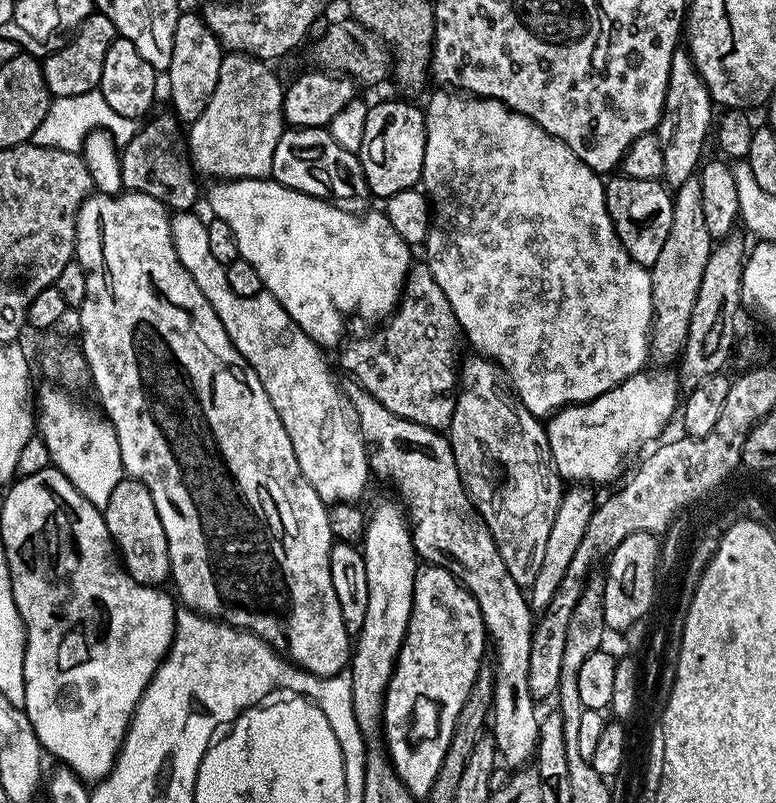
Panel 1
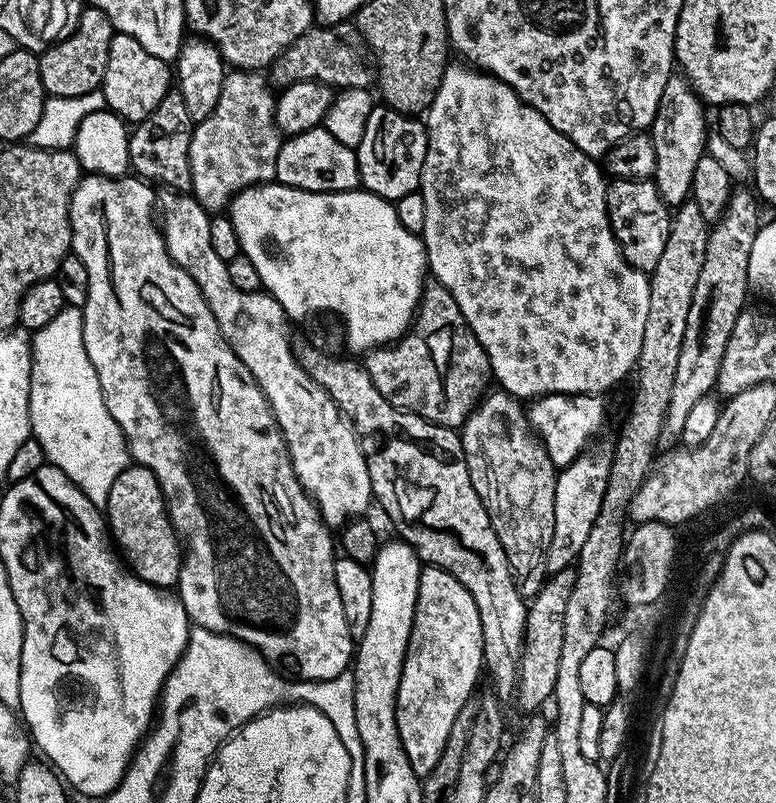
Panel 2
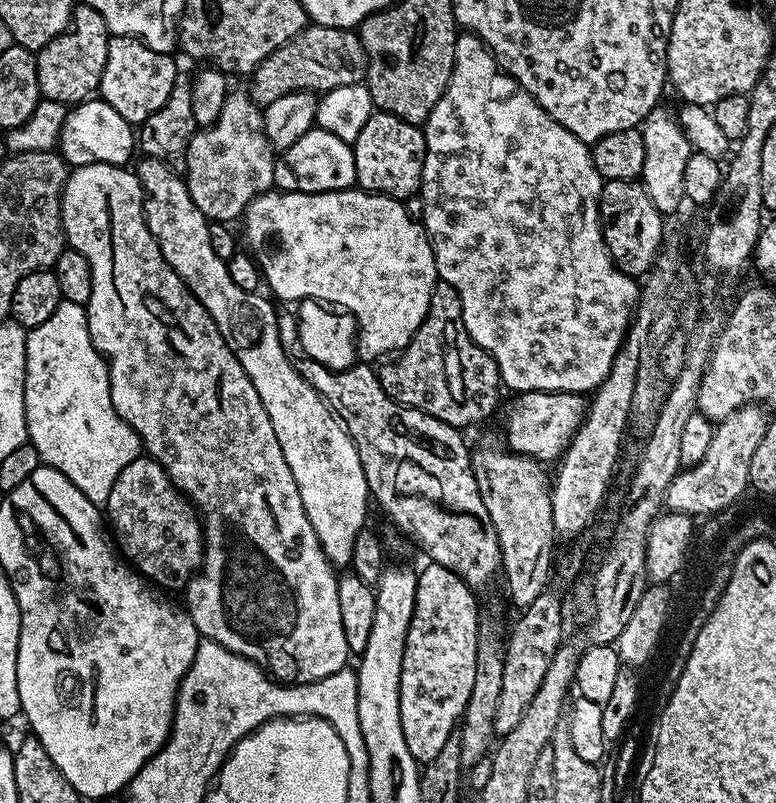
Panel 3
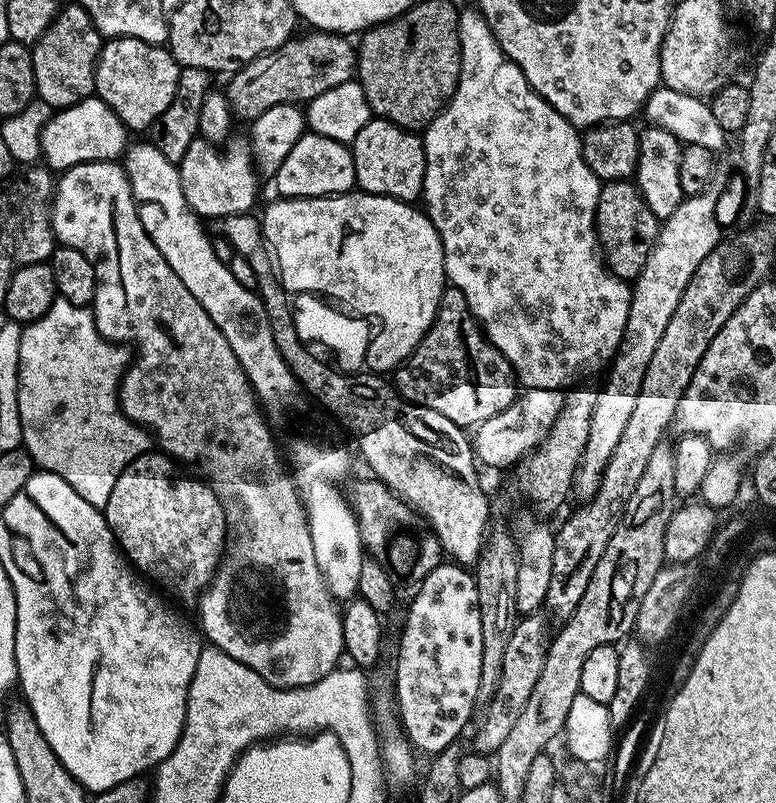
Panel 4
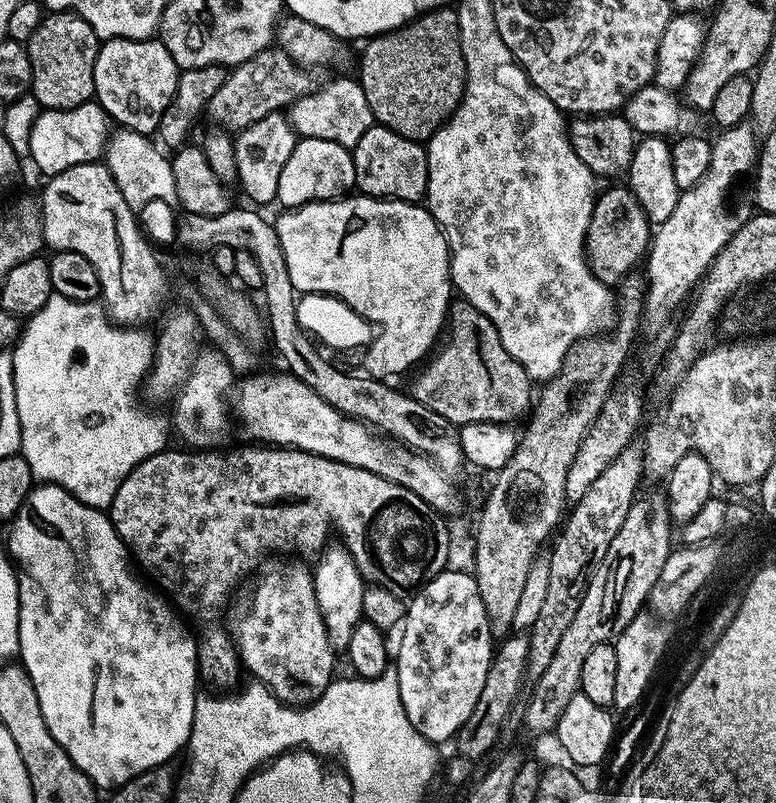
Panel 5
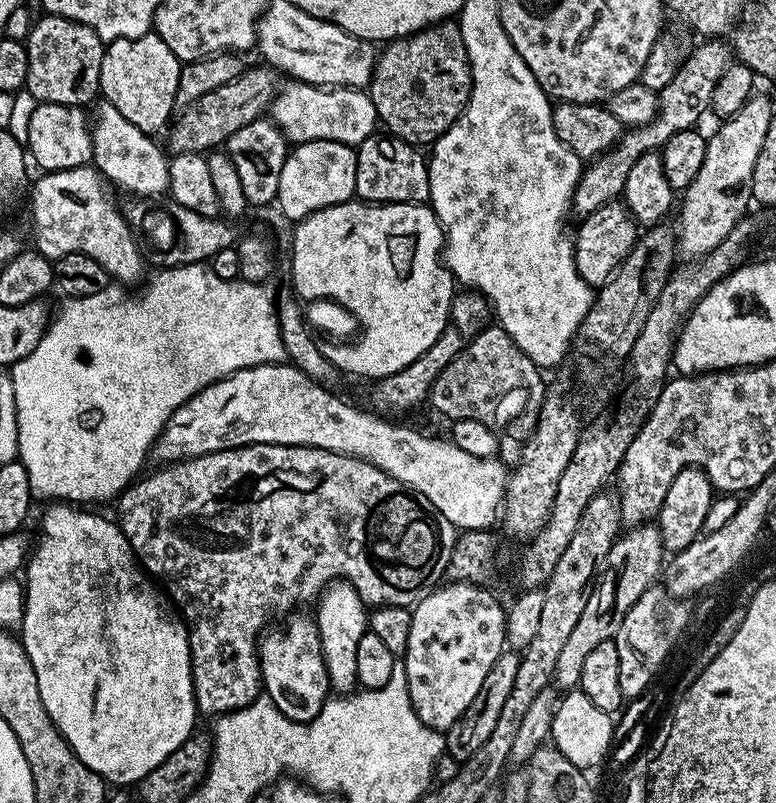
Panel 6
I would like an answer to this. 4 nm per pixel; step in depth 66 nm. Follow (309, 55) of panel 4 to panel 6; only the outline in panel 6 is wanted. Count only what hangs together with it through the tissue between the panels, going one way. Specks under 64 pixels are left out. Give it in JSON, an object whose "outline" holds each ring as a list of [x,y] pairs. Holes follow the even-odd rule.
{"outline":[[[271,66],[263,67],[245,67],[243,74],[226,82],[226,86],[218,86],[218,90],[210,90],[210,94],[202,94],[202,98],[187,105],[181,111],[184,113],[181,116],[179,113],[167,129],[167,132],[169,131],[167,151],[172,154],[178,152],[207,154],[227,145],[234,130],[242,130],[242,126],[250,126],[250,122],[261,119],[271,109],[272,99],[278,91],[277,69]]]}

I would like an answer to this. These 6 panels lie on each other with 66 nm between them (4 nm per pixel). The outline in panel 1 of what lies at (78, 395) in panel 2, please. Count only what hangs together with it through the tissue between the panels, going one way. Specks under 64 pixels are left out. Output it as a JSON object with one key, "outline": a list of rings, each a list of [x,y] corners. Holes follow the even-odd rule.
{"outline":[[[44,392],[40,396],[40,404],[38,400],[38,434],[46,442],[46,450],[52,459],[51,467],[58,469],[75,486],[78,494],[84,496],[86,502],[103,510],[110,502],[110,494],[114,494],[114,486],[125,479],[126,473],[116,432],[107,419],[97,416],[91,416],[86,409],[79,408],[70,397],[60,392]]]}

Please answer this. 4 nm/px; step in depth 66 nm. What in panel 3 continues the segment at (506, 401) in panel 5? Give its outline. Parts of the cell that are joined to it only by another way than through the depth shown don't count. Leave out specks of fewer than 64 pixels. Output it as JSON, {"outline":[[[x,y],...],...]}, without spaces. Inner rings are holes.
{"outline":[[[437,279],[434,294],[430,294],[428,317],[418,326],[414,338],[399,355],[384,363],[379,365],[378,375],[382,390],[386,390],[391,400],[422,410],[457,430],[486,419],[500,400],[502,385],[498,366],[470,338],[462,320],[458,290],[445,280]]]}

